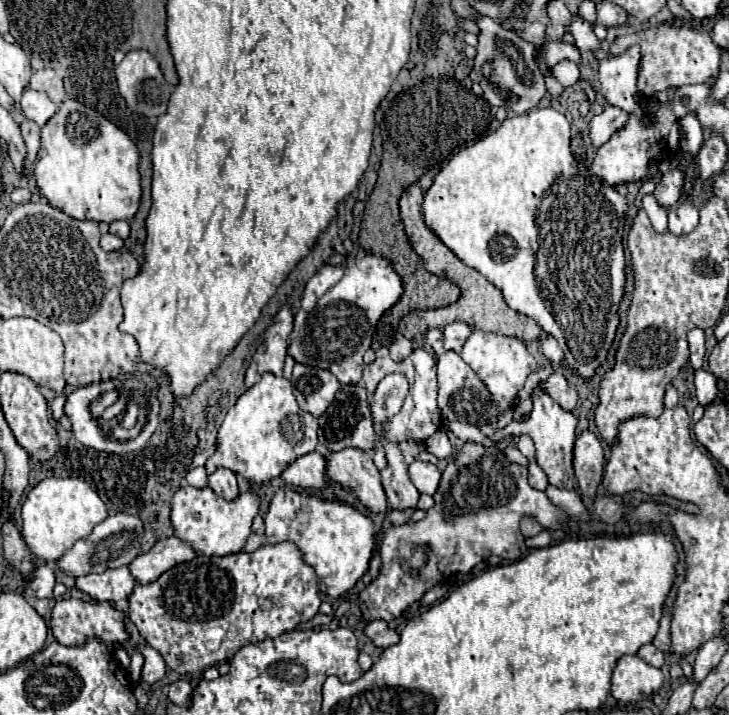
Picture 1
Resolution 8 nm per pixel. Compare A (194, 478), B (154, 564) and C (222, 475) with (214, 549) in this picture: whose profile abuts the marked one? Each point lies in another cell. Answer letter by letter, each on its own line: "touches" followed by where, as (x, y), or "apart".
A: touches (193, 486)
B: touches (186, 543)
C: touches (220, 495)

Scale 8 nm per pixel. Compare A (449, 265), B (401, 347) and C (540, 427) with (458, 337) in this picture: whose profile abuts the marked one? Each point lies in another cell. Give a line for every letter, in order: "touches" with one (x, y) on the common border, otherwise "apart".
A: touches (459, 321)
B: apart
C: apart

